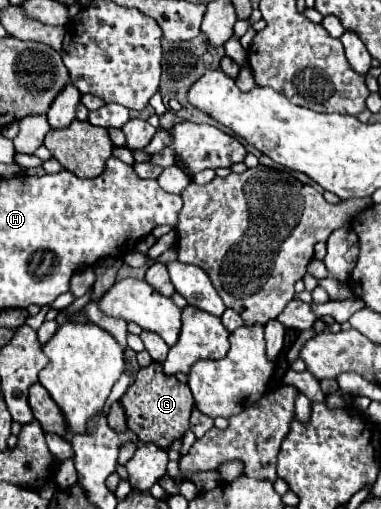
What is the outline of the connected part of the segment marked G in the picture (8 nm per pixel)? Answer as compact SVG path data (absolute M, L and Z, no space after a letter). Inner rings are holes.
M159 362L137 372L135 382L129 386L127 394L121 398L127 414L127 428L139 436L139 442L155 442L159 448L167 450L175 440L181 440L189 430L189 414L193 410L193 394L187 384L179 382L175 376L167 376Z

